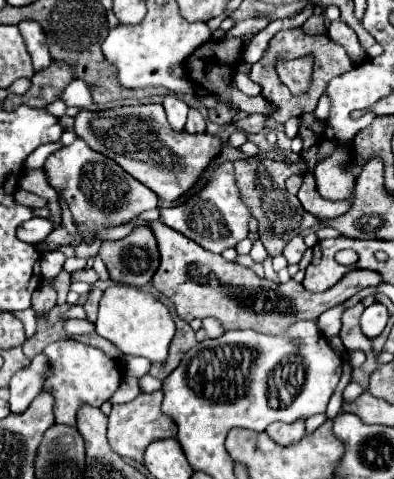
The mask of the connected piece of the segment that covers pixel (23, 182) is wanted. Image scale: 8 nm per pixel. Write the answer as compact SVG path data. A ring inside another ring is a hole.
M29 169L21 175L19 179L19 187L25 189L25 191L31 191L39 197L45 197L49 201L49 211L51 211L51 221L55 227L61 225L61 209L59 209L59 203L57 203L57 191L47 183L47 177L43 171L39 169Z

